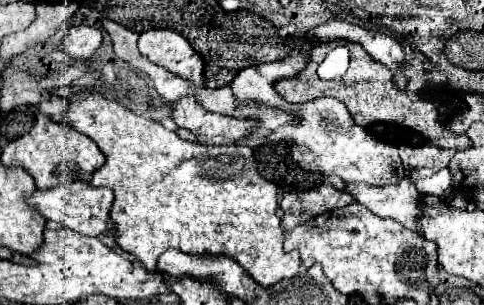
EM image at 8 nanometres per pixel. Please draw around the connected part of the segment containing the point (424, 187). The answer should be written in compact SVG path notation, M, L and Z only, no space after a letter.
M442 168L438 170L432 178L426 180L416 180L414 186L420 194L434 194L434 196L446 196L452 190L452 178L450 178L450 170Z

